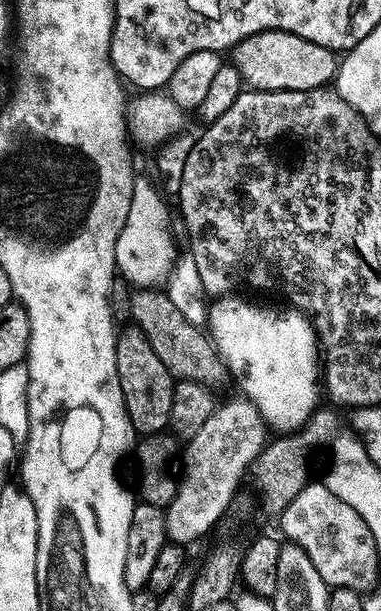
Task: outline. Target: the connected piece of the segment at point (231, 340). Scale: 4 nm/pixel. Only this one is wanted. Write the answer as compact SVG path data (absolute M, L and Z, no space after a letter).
M221 295L216 298L217 301L208 306L207 309L207 329L211 334L212 342L217 346L218 353L221 354L221 360L224 361L225 367L230 378L237 380L237 385L242 389L244 400L251 402L261 413L261 417L266 426L270 430L280 431L282 434L288 435L305 425L310 417L317 412L319 402L317 400L323 397L323 385L319 378L322 376L323 369L319 364L319 338L314 322L302 310L296 307L288 307L289 309L276 309L273 305L256 305L253 301L244 301L238 295Z

